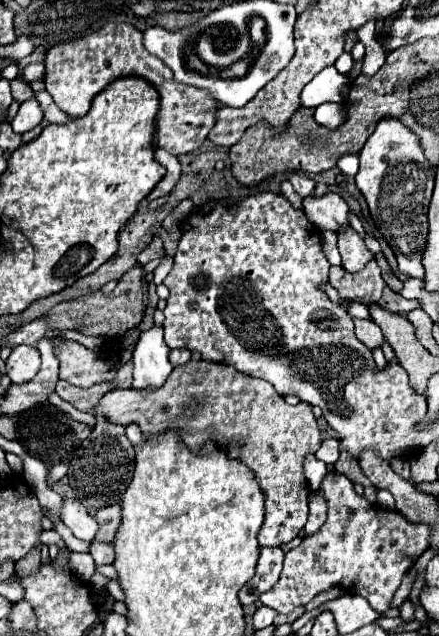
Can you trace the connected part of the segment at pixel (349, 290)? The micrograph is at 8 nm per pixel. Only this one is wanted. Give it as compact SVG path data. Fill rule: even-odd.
M374 259L356 273L350 273L344 267L330 267L330 285L340 291L344 303L362 301L366 305L378 303L382 297L382 289L386 287L380 277L380 267Z

